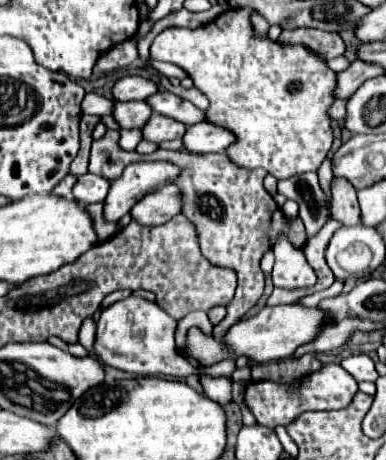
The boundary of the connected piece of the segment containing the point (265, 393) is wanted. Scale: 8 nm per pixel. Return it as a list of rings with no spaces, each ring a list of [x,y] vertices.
[[[322,364],[322,370],[318,374],[310,374],[310,378],[302,378],[302,386],[298,390],[286,390],[286,386],[278,386],[278,382],[250,382],[244,390],[244,404],[254,414],[260,426],[276,428],[276,426],[288,426],[304,412],[316,412],[316,410],[338,410],[346,406],[354,394],[358,392],[358,384],[346,370],[342,370],[340,364]]]

